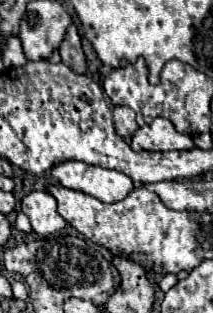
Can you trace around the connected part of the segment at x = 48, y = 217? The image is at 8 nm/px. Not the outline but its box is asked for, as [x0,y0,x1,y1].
[21,190,65,236]

